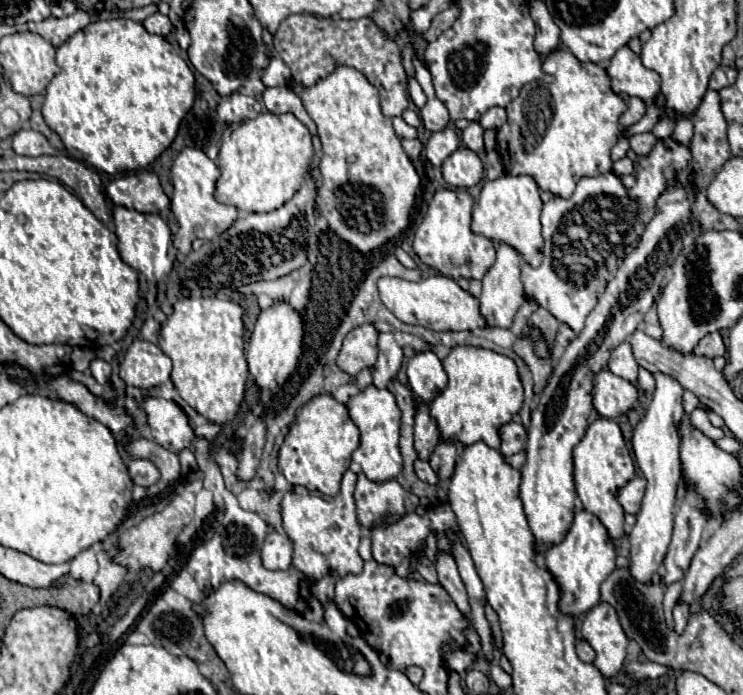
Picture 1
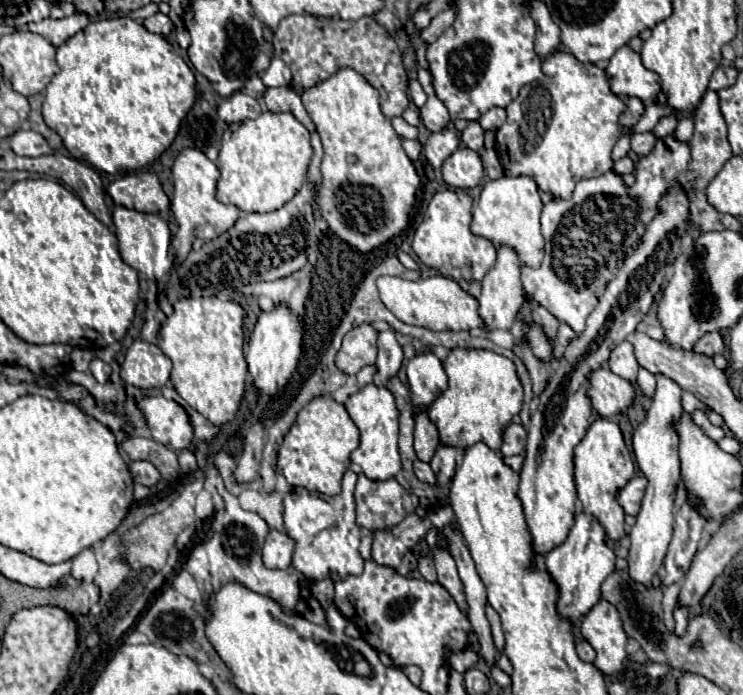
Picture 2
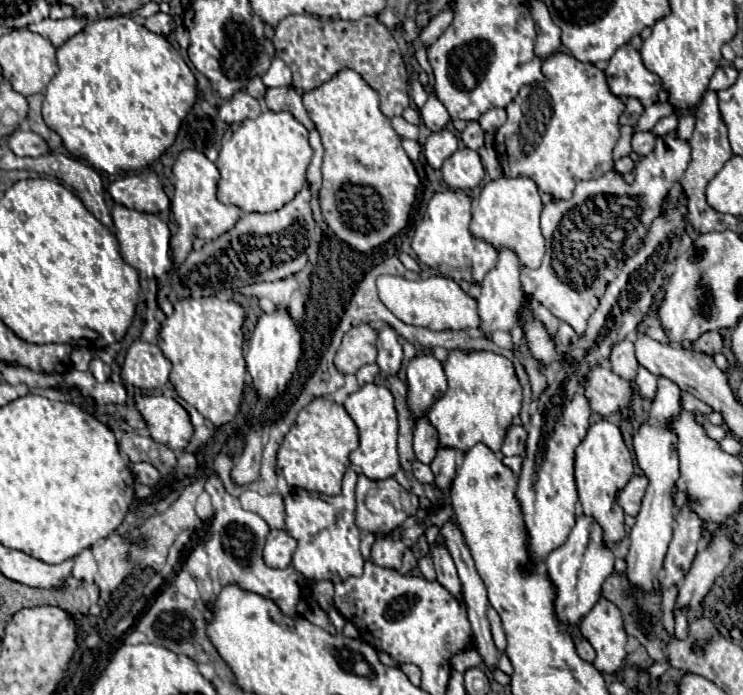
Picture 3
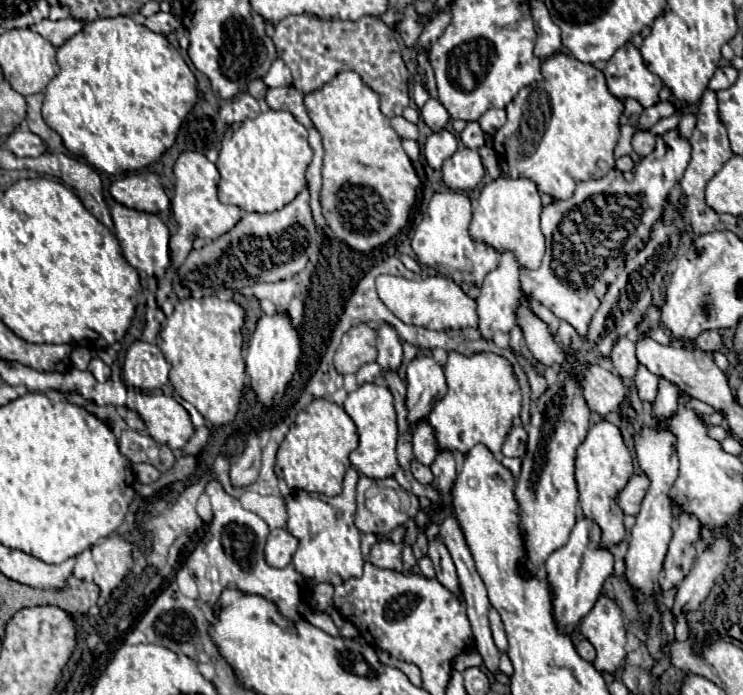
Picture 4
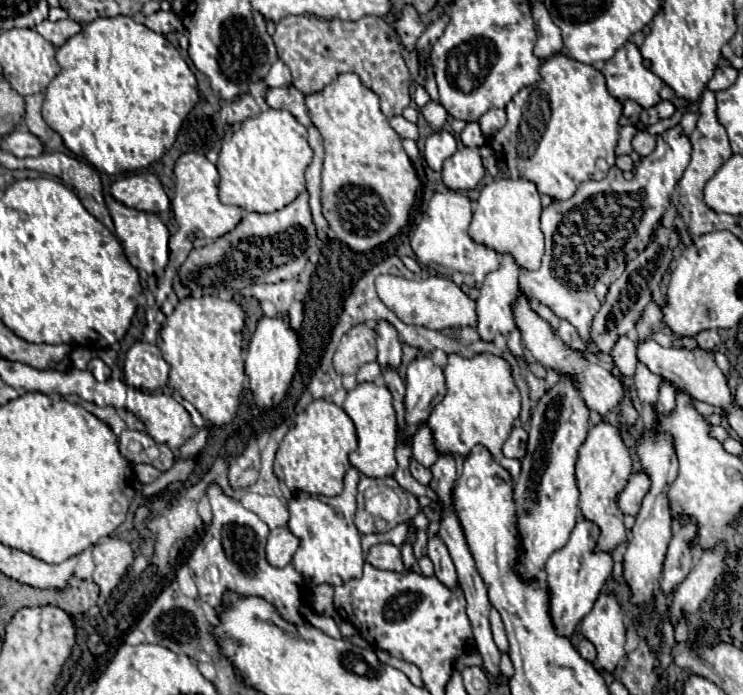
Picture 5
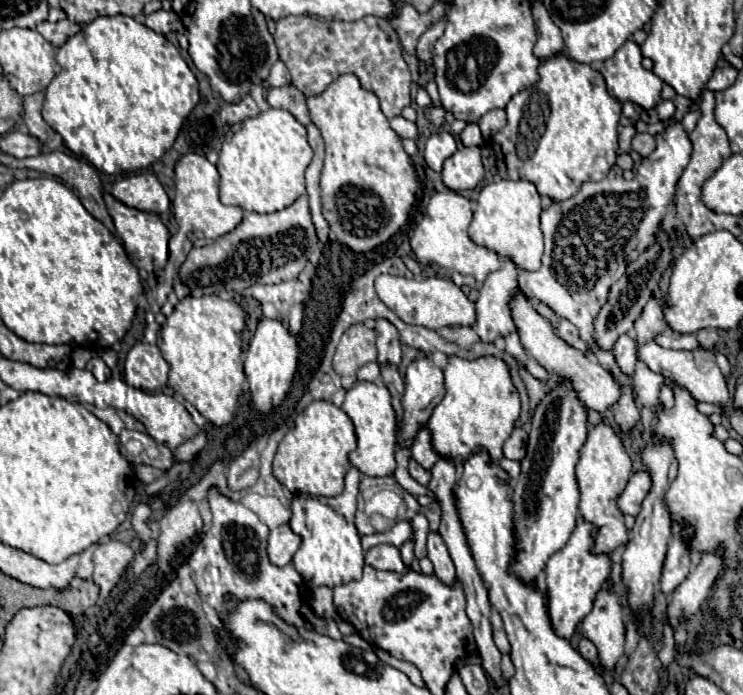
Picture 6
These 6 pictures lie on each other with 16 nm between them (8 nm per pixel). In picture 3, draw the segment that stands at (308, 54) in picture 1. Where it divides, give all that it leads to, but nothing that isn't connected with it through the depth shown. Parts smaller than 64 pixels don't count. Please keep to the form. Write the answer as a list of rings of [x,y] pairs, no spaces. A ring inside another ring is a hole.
[[[286,16],[276,26],[272,38],[276,56],[286,62],[292,70],[292,86],[300,92],[310,92],[320,84],[328,82],[340,70],[356,70],[368,86],[380,94],[380,110],[384,116],[394,118],[404,112],[410,104],[408,82],[410,74],[400,54],[400,46],[376,16],[364,16],[356,22],[340,18],[316,18],[316,16]]]

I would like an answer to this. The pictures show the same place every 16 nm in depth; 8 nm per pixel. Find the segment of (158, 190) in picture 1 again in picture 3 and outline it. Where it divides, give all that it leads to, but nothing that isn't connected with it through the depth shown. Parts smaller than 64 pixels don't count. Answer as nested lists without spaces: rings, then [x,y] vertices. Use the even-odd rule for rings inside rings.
[[[140,172],[124,176],[110,184],[110,196],[114,202],[138,210],[158,214],[170,208],[170,200],[162,190],[162,184],[154,172]]]

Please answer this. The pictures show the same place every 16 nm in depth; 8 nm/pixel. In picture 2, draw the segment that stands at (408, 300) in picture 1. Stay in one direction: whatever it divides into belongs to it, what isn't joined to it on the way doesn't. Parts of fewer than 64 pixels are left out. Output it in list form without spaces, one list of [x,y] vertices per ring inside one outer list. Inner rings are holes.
[[[380,276],[376,280],[380,300],[384,306],[402,322],[424,326],[430,330],[468,330],[480,328],[478,300],[464,292],[452,278],[446,276],[430,276],[424,280],[404,280],[398,276]]]

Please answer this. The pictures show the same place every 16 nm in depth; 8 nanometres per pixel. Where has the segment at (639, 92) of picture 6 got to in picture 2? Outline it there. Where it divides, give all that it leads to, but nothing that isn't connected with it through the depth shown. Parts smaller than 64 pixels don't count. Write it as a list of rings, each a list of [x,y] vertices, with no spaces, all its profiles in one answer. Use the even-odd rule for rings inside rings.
[[[628,44],[622,46],[606,68],[610,90],[616,96],[634,96],[642,104],[654,104],[660,92],[660,76],[644,68],[640,54],[634,52]]]

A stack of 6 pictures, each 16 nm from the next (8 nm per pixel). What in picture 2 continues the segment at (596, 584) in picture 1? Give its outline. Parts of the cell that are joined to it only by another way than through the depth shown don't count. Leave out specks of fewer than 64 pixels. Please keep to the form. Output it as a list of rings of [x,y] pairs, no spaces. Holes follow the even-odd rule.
[[[584,512],[578,514],[566,542],[560,544],[558,548],[554,548],[552,552],[548,552],[548,556],[546,556],[546,570],[558,588],[556,610],[562,618],[566,618],[574,624],[580,616],[588,614],[588,610],[594,604],[598,604],[600,586],[606,580],[606,576],[614,572],[614,560],[616,560],[616,556],[614,556],[610,544],[606,542],[604,528],[598,524],[598,520]]]

